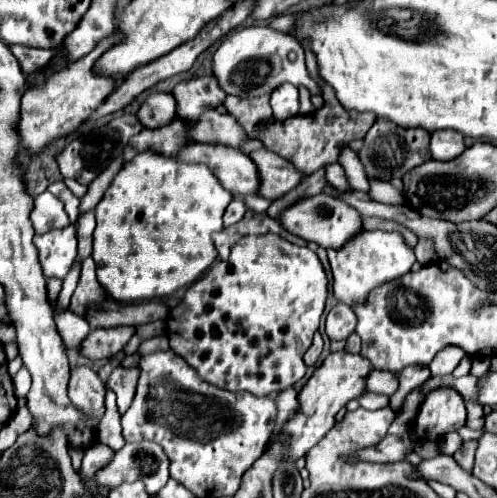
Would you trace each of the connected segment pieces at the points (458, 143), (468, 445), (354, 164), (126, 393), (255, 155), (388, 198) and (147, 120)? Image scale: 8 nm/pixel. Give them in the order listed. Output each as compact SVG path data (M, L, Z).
M457 131L431 133L431 157L437 161L449 161L453 157L459 157L465 149L465 139Z
M465 441L463 447L453 455L455 463L461 465L465 471L471 471L475 461L475 449L477 449L477 441Z
M343 147L337 161L343 165L349 183L351 183L357 191L369 193L369 183L367 183L367 177L365 177L365 173L363 173L363 165L361 165L357 153L355 153L351 147Z
M117 367L107 381L107 387L113 389L117 395L117 409L121 415L129 409L129 405L133 401L137 377L139 377L139 367L131 367L131 369Z
M267 149L253 151L249 157L257 163L257 173L261 173L261 187L257 189L257 195L265 199L275 201L283 197L303 179L303 175L289 161Z
M379 179L371 181L371 193L373 199L377 199L379 203L405 203L405 197L395 191L395 187L391 183L383 183Z
M153 93L145 99L145 103L137 111L137 119L147 129L157 129L169 125L175 119L177 101L171 93Z

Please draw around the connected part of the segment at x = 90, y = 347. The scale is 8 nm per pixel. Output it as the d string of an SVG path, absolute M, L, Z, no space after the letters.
M113 327L113 329L95 329L87 335L87 339L81 341L81 355L87 359L107 359L119 353L131 335L135 333L135 327Z

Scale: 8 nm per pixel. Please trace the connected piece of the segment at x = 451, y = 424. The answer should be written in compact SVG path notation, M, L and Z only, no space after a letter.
M437 389L419 407L415 433L419 441L441 441L449 431L459 431L467 421L463 397L453 389Z

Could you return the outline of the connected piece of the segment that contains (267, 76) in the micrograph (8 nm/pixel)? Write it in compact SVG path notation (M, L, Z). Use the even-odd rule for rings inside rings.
M253 25L239 29L235 33L229 33L223 37L219 47L213 53L213 65L211 65L213 77L217 79L221 91L227 95L237 95L241 99L247 97L259 97L265 93L271 93L281 83L293 83L307 87L312 95L321 95L321 87L309 77L305 69L305 53L303 47L287 33L273 31L263 25ZM289 53L297 53L295 61L289 61Z

